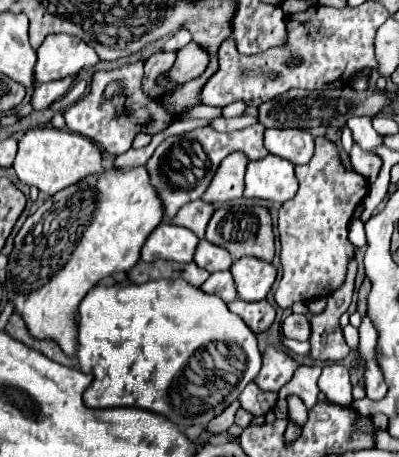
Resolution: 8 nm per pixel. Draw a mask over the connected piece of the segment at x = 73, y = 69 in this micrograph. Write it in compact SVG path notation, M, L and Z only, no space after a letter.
M50 34L38 48L34 78L38 84L78 76L80 70L100 62L98 54L80 38L70 34Z

